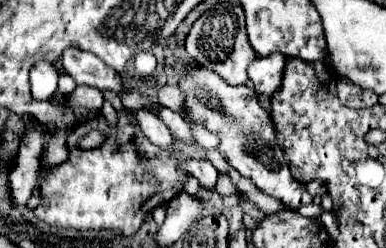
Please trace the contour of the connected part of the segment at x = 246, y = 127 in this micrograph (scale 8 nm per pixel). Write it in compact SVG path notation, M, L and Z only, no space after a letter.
M187 66L185 74L179 80L179 88L185 94L185 116L219 138L221 156L249 178L263 194L281 200L289 210L297 210L303 204L311 204L313 196L305 190L305 184L297 182L285 160L283 148L277 144L277 134L271 124L269 114L259 106L255 88L251 84L231 86L217 72L211 72L203 66Z

